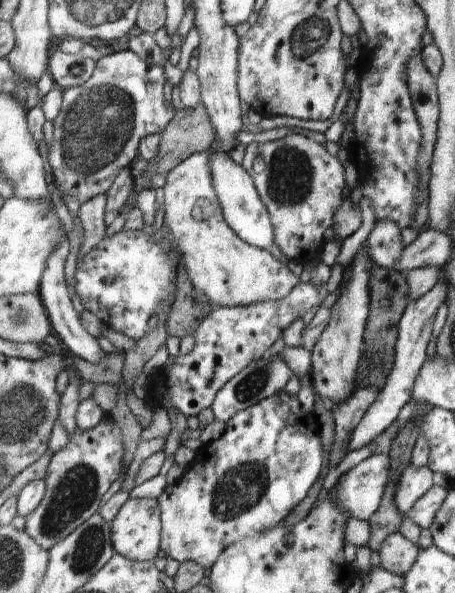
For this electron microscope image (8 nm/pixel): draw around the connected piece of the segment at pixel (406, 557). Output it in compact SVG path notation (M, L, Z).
M397 531L389 535L379 549L381 568L403 577L415 565L419 553L419 546Z

